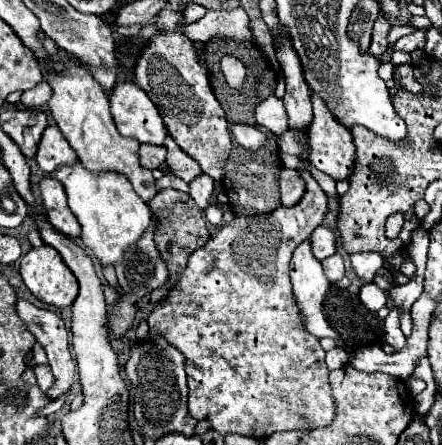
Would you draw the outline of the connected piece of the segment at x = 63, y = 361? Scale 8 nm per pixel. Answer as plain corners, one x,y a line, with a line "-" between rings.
16,299
16,313
18,317
26,323
26,327
30,329
30,333
36,337
36,341
46,349
46,355
48,355
48,365
52,367
52,373
56,377
56,383
54,383
54,389
50,389
46,395
52,399
60,397
64,391
68,391
74,383
74,377
76,377
76,363
72,361
72,353
70,353
70,343
68,343
68,331
66,331
66,325
64,325
64,319
48,309
40,309
36,305
32,305
30,301
26,299

